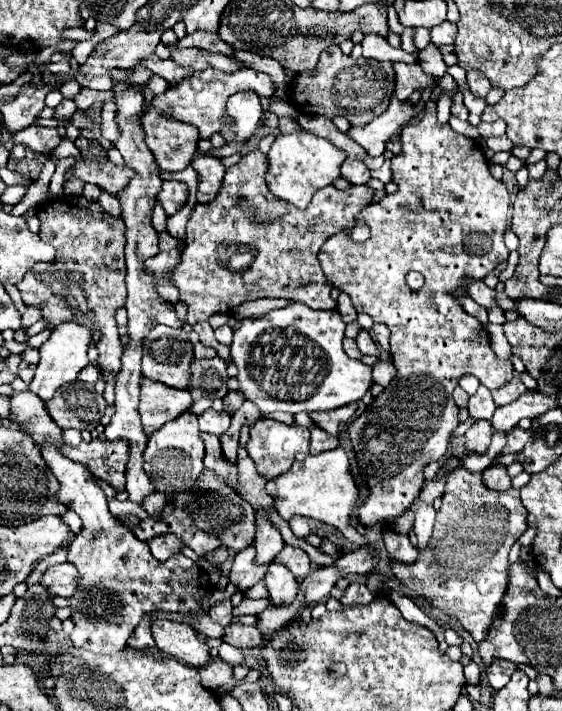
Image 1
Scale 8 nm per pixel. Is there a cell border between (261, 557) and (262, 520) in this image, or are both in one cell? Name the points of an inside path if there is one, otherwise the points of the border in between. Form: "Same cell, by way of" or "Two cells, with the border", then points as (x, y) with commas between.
Same cell, by way of (262, 539)

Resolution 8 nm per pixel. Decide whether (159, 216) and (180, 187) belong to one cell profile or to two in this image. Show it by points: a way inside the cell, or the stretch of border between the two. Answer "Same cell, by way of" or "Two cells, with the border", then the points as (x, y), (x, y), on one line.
Two cells, with the border (156, 199), (158, 199), (161, 202), (161, 207), (164, 207), (164, 210), (166, 211), (166, 214), (169, 217)

